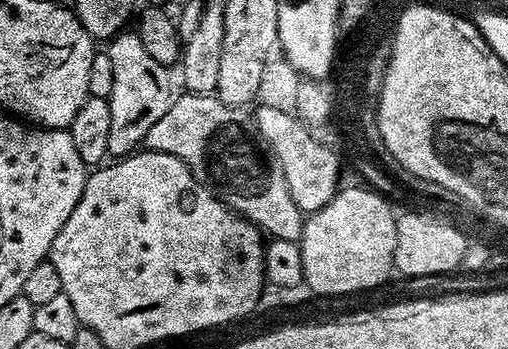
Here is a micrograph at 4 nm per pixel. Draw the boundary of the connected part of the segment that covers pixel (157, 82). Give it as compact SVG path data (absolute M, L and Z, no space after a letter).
M124 30L111 37L105 51L109 54L109 62L113 62L113 90L107 100L111 111L107 150L112 157L122 158L134 153L146 141L153 122L169 110L173 99L172 73L145 51L135 30Z

